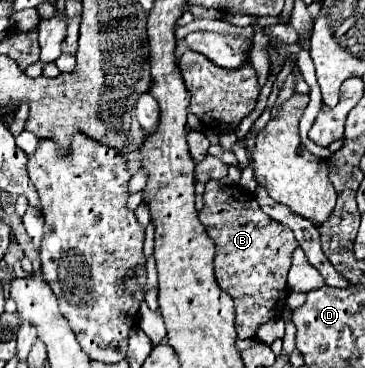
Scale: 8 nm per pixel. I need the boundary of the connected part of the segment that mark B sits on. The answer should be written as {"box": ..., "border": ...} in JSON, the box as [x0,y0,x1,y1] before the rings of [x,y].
{"box":[199,181,299,339],"border":[[[209,181],[203,195],[205,207],[199,211],[199,219],[207,235],[217,245],[215,277],[219,287],[233,297],[235,303],[235,329],[239,339],[255,337],[261,323],[281,317],[285,307],[287,271],[291,267],[291,253],[299,245],[285,225],[271,221],[261,209],[255,197],[237,185],[225,185]]]}

